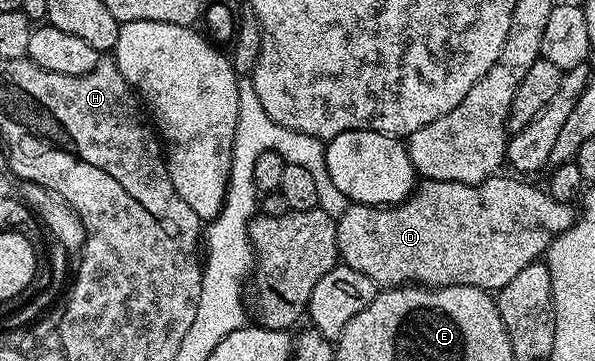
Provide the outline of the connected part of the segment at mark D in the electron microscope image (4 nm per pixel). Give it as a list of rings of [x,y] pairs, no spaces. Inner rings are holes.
[[[493,175],[484,181],[479,181],[477,185],[458,183],[457,181],[429,181],[424,179],[412,190],[412,196],[407,197],[405,201],[401,201],[399,205],[349,204],[347,211],[342,216],[335,218],[336,252],[339,260],[343,264],[354,267],[354,271],[362,271],[362,275],[369,277],[377,287],[423,285],[425,287],[441,289],[442,287],[450,287],[451,285],[469,285],[470,287],[478,287],[479,289],[489,291],[498,291],[502,287],[506,287],[506,283],[510,283],[510,279],[514,279],[514,275],[518,275],[518,271],[522,271],[522,267],[541,260],[547,254],[550,243],[555,237],[562,235],[562,231],[566,231],[576,222],[578,213],[575,208],[572,210],[573,206],[569,202],[554,199],[541,186],[539,189],[538,186],[531,185],[528,182],[531,180],[521,179],[516,175],[511,175],[512,177],[500,176]]]

